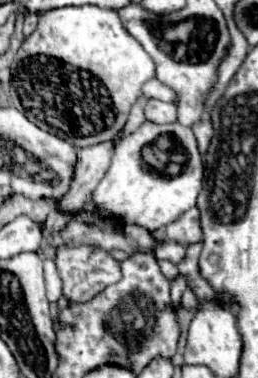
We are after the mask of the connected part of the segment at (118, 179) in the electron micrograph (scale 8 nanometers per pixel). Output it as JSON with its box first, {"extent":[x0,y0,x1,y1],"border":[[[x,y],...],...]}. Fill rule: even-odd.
{"extent":[93,121,203,233],"border":[[[145,121],[135,133],[123,137],[113,151],[113,161],[93,191],[95,215],[113,219],[101,229],[123,231],[125,225],[139,225],[149,233],[177,221],[181,213],[195,207],[203,183],[203,157],[197,151],[195,135],[179,123],[155,125]]]}

